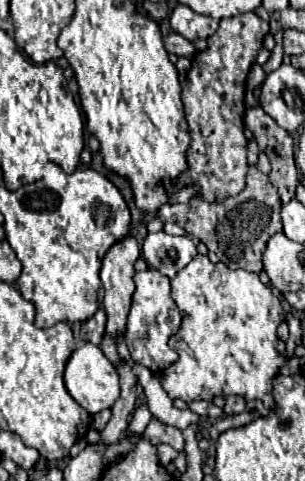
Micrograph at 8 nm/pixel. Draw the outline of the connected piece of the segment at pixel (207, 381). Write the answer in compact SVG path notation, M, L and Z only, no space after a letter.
M196 255L176 279L172 279L172 299L176 301L182 323L172 335L170 345L178 351L180 359L162 371L162 385L172 399L184 399L186 403L204 399L212 401L216 395L242 395L246 401L260 399L268 409L274 409L272 383L278 371L288 363L288 357L276 351L276 327L284 321L284 309L280 299L266 287L256 273L242 269L228 269L224 263L212 263L206 255Z

